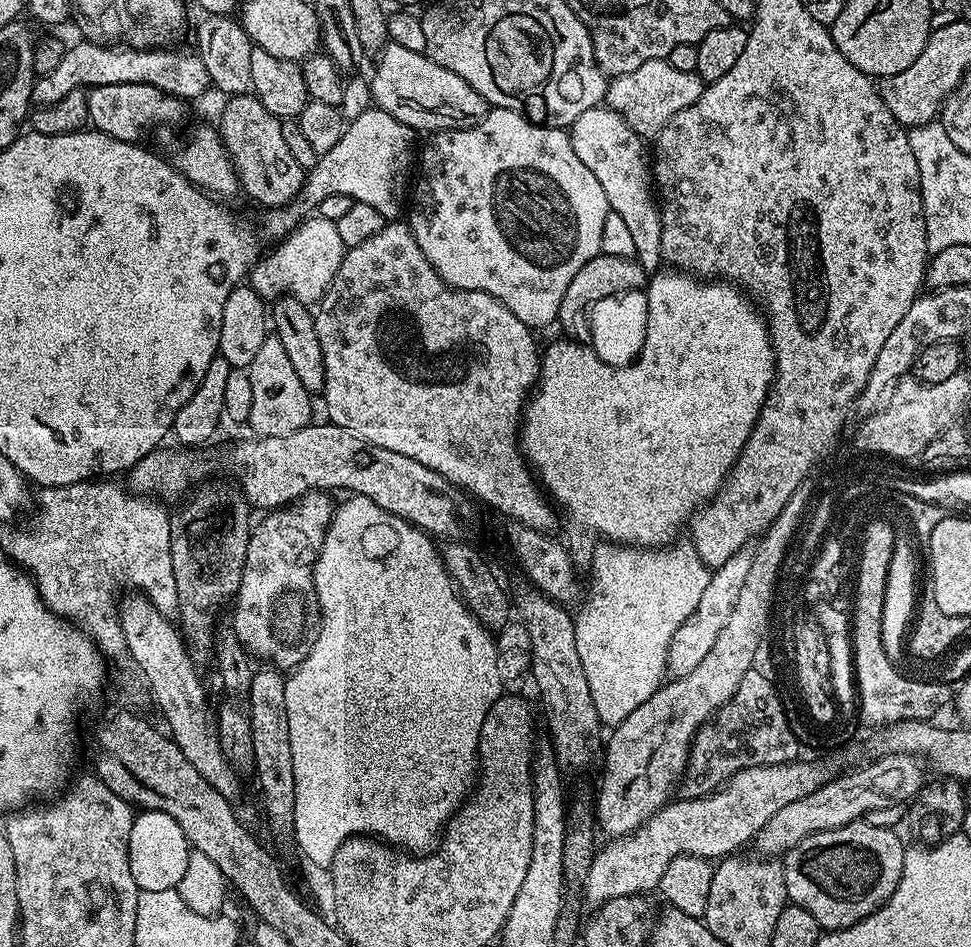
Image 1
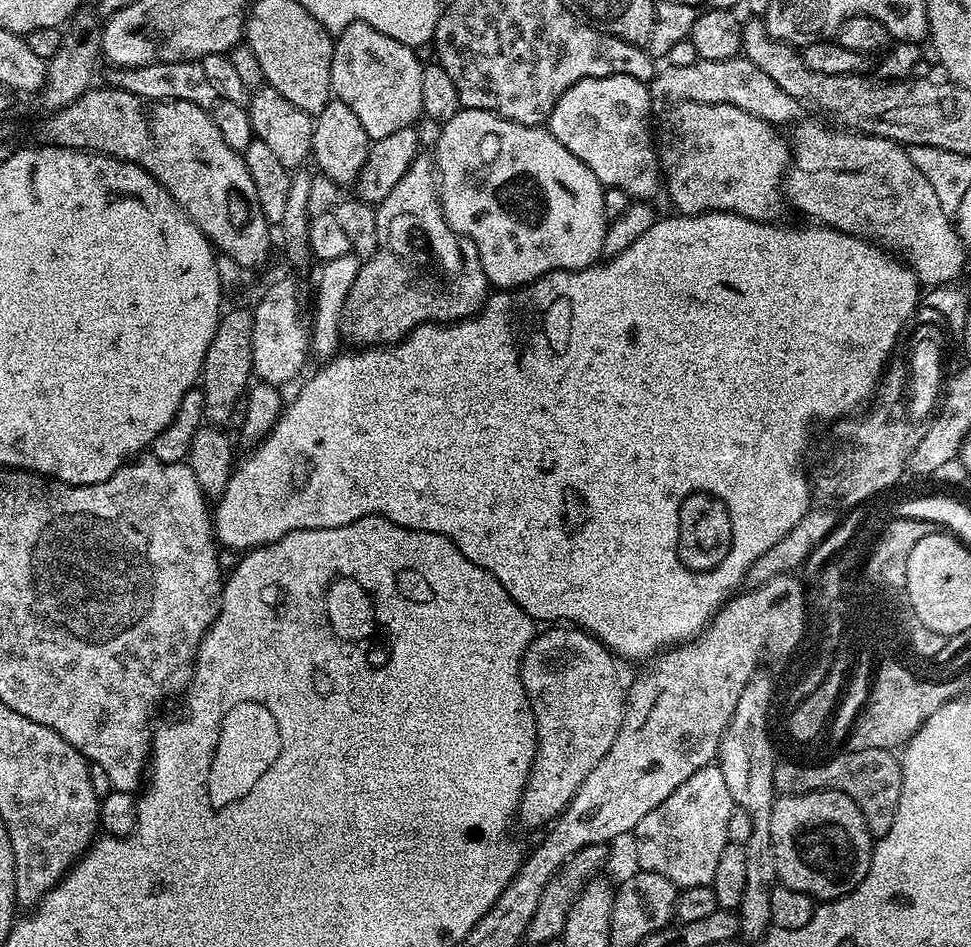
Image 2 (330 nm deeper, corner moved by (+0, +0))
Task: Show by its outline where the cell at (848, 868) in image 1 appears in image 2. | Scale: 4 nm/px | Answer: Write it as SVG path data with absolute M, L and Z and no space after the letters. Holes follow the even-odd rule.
M799 792L797 796L777 795L770 814L770 838L774 838L774 858L779 883L790 890L798 890L812 897L816 902L837 900L839 896L850 894L860 885L862 878L870 870L874 837L869 834L866 822L841 792Z

